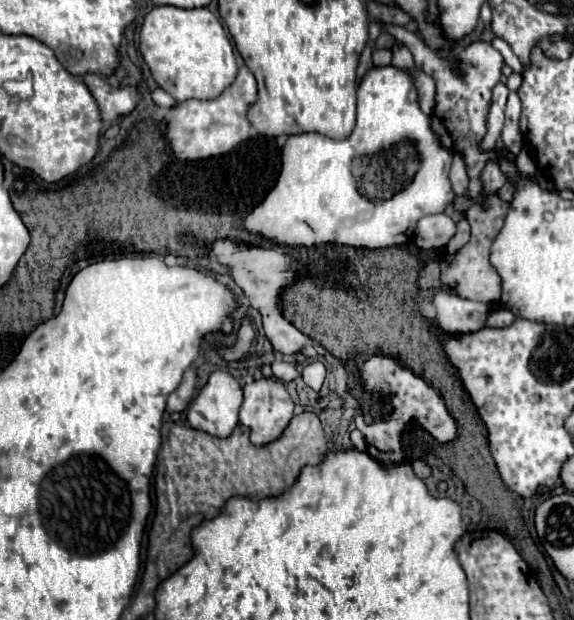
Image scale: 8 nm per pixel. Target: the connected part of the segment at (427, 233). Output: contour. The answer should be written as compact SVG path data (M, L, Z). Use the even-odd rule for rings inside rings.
M446 213L428 215L418 221L414 243L420 249L440 249L446 247L454 235L456 235L456 223Z

